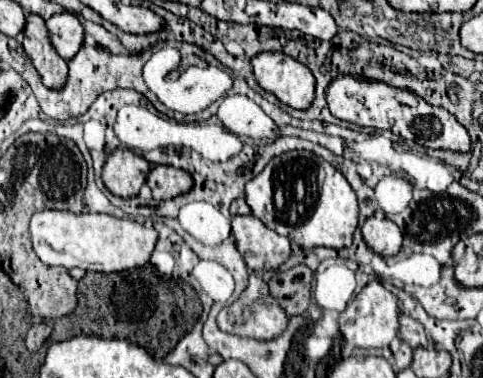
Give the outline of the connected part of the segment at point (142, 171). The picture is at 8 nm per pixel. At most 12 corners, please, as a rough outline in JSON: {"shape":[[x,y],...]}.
{"shape":[[117,149],[103,167],[105,187],[135,197],[151,165],[129,149]]}

